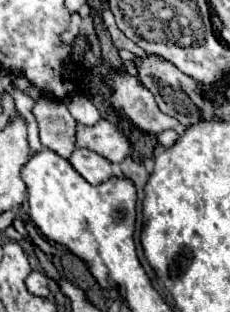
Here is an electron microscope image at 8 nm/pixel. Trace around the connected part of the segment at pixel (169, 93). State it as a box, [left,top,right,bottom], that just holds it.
[132,55,214,127]

